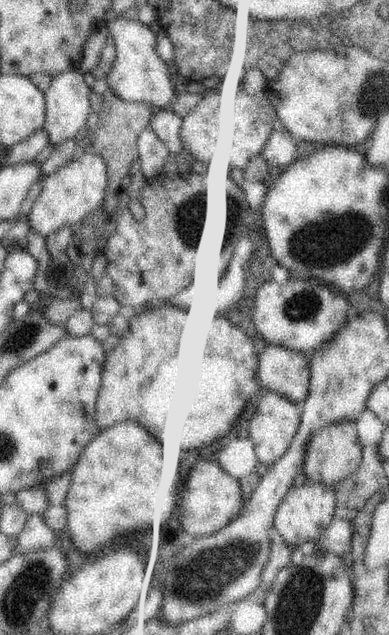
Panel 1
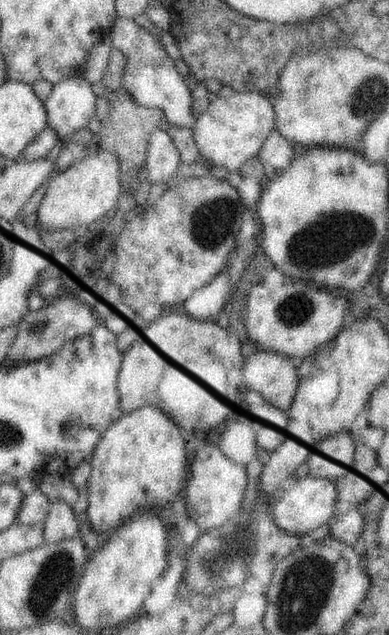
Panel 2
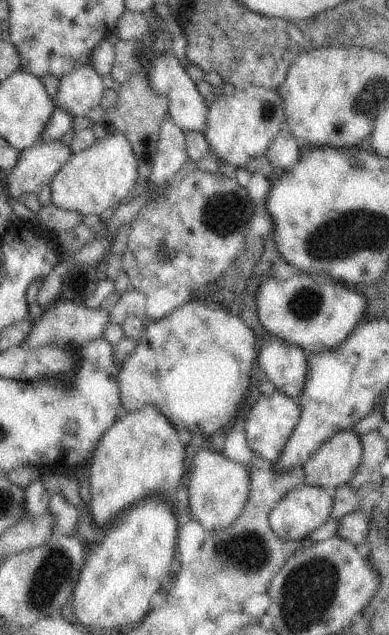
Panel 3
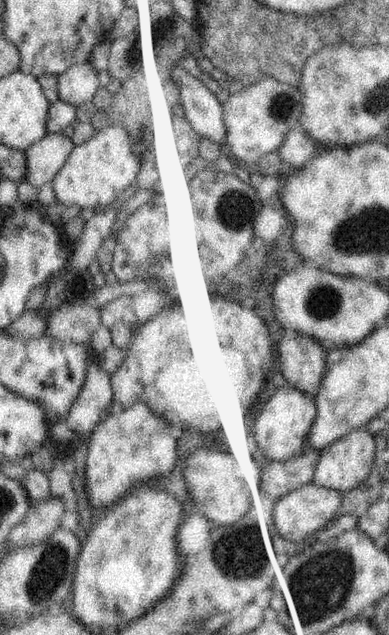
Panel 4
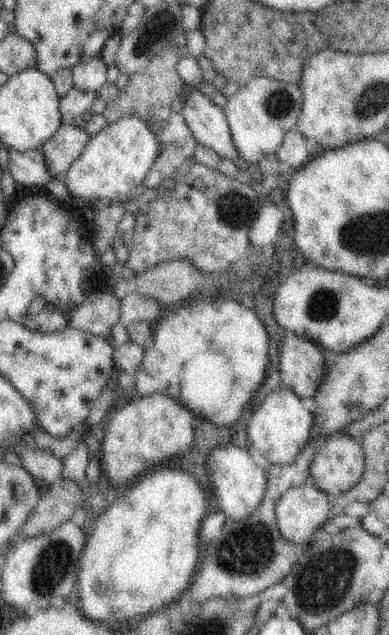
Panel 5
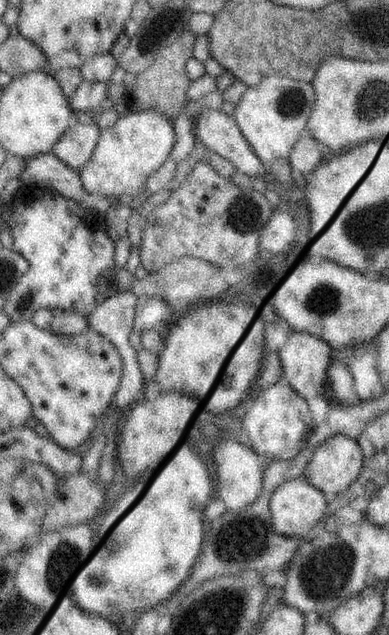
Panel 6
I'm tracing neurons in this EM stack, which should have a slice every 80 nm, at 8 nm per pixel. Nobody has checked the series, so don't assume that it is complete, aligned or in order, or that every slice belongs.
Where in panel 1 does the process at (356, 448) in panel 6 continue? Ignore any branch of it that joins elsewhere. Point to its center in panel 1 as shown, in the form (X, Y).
(333, 454)

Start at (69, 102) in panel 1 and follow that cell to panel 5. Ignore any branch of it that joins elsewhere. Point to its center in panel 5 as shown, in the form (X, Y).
(91, 77)

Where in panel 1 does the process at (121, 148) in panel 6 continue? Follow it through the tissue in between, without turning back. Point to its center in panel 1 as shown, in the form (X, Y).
(78, 188)

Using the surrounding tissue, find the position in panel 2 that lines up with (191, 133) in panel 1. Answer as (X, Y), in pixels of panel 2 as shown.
(197, 138)

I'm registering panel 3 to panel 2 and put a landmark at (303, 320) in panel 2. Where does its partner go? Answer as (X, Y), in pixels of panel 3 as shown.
(307, 315)

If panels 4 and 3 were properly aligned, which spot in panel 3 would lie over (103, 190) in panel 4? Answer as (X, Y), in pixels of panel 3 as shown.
(112, 188)

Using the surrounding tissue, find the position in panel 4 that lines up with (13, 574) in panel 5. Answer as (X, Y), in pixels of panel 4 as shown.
(11, 574)

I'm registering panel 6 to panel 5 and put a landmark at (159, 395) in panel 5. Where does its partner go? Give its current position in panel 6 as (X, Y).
(169, 402)

